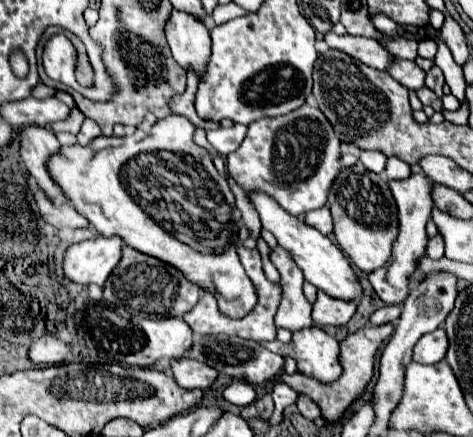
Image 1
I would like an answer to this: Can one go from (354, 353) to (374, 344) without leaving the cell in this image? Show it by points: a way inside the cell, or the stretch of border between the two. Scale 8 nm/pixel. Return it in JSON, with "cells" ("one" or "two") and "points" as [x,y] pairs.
{"cells":"one","points":[[364,352]]}

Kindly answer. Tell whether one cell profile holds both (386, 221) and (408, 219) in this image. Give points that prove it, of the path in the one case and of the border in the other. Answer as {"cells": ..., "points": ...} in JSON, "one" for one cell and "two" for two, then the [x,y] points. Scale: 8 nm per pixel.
{"cells":"two","points":[[367,273],[381,269],[381,266],[384,266],[390,260],[393,242],[397,239],[398,210],[388,182]]}

